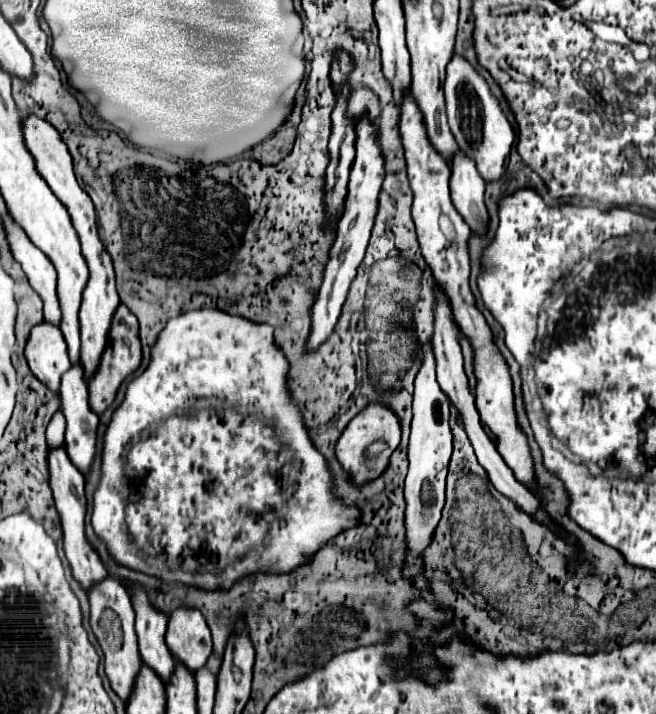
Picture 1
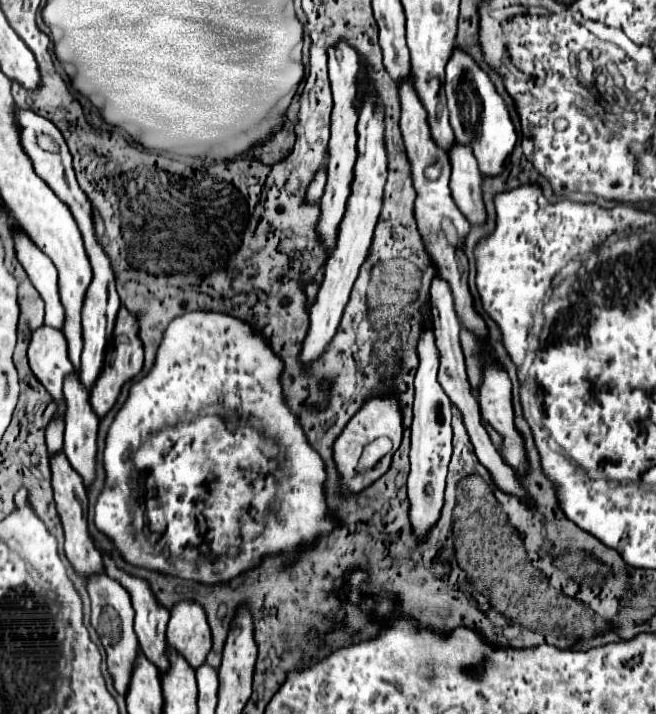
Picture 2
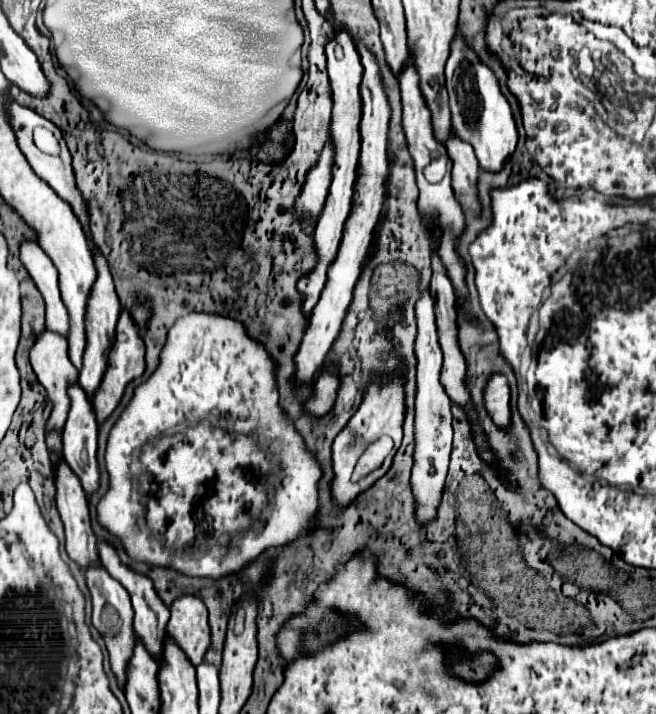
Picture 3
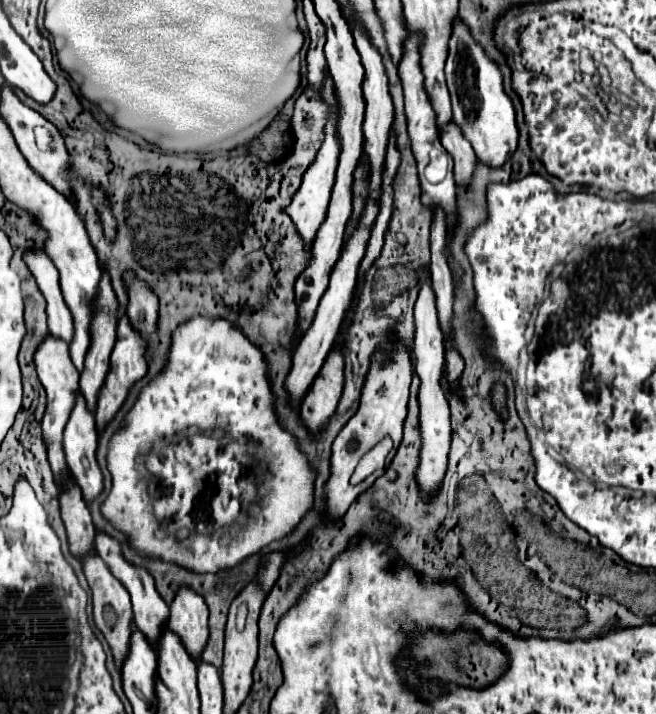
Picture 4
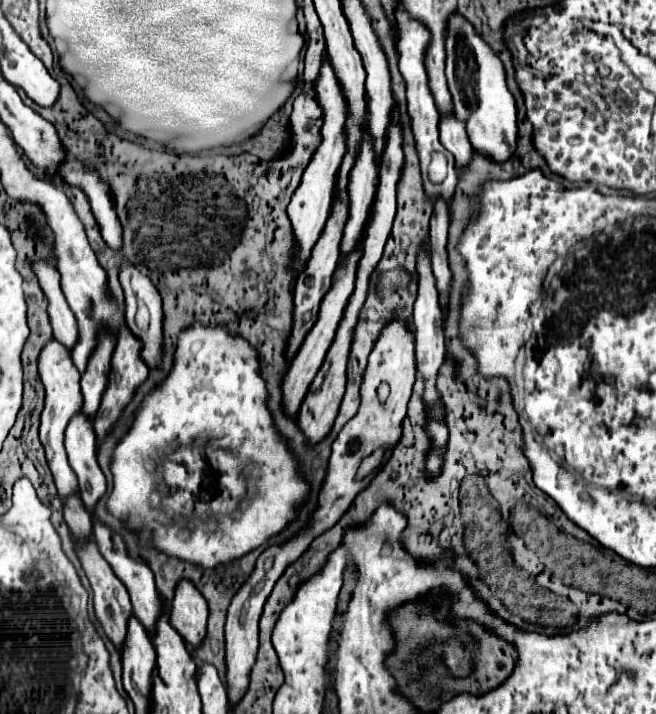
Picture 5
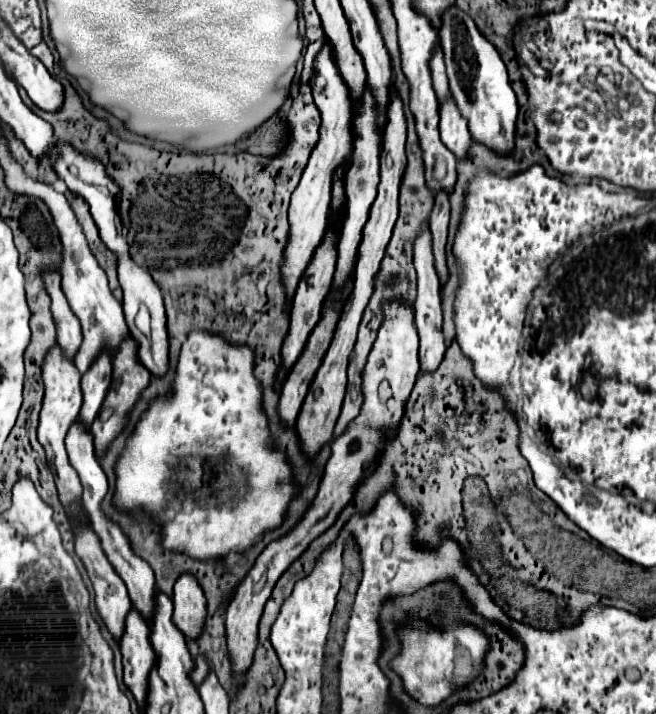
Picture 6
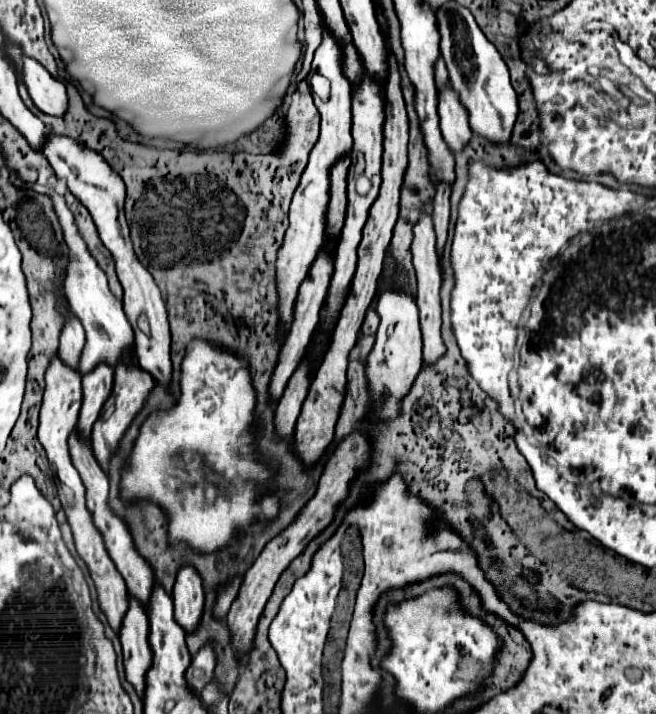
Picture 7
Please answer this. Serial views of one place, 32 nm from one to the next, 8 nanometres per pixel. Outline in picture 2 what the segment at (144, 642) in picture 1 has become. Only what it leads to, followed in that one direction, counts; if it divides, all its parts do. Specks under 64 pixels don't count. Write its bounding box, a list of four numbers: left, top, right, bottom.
[104,556,170,674]

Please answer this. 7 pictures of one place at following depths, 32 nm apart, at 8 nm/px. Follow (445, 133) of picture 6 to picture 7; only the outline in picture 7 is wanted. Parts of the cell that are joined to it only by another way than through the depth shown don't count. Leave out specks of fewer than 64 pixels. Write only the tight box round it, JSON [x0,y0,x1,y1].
[438,84,472,152]

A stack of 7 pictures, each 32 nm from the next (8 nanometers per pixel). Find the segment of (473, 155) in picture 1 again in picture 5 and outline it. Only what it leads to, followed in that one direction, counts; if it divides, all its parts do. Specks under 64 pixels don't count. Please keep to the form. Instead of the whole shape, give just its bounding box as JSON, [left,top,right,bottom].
[446,12,516,164]

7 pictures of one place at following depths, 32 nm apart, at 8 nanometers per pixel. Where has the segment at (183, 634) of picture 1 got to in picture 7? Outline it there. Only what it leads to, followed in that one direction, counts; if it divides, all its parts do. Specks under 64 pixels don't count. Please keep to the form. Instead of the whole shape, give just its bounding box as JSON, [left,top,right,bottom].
[172,568,204,634]

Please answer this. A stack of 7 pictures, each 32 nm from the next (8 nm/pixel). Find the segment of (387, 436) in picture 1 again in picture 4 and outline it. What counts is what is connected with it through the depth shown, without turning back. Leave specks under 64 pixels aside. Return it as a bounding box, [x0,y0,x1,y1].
[326,344,412,520]

